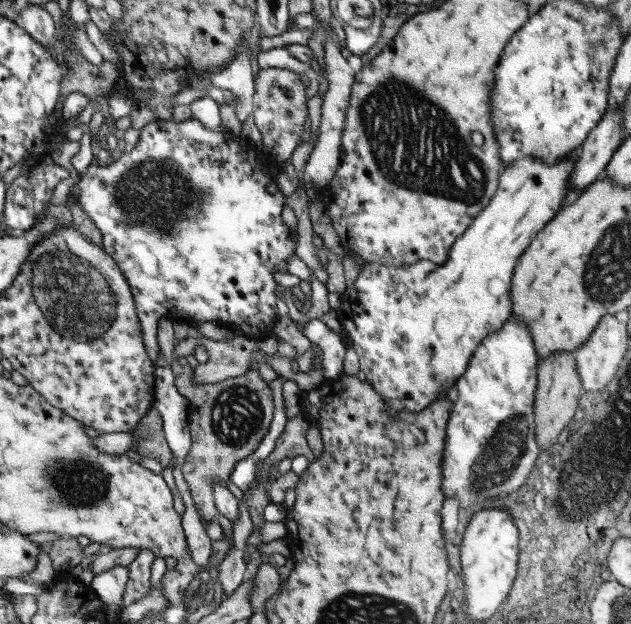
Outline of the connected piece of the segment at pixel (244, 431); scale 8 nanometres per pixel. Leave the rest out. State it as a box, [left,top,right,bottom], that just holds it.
[172,360,273,527]

